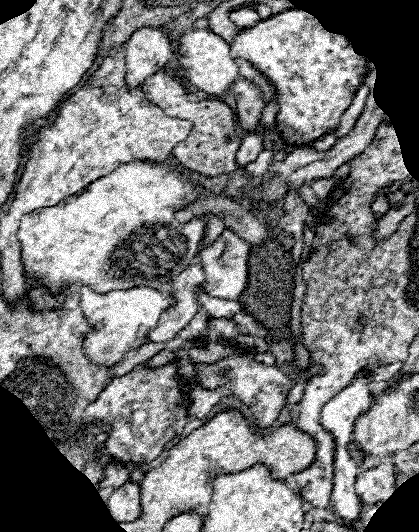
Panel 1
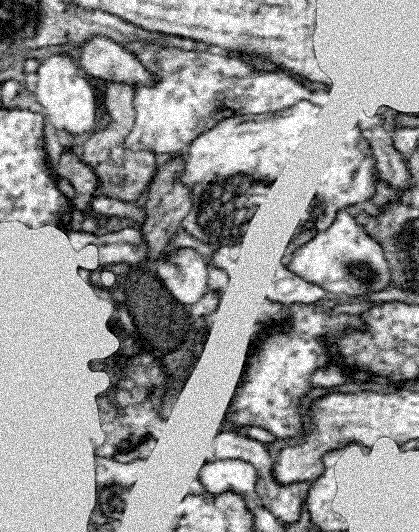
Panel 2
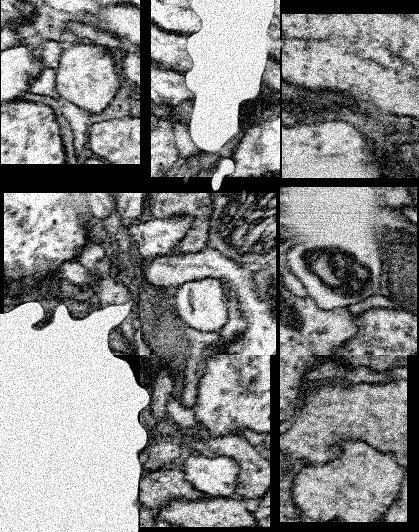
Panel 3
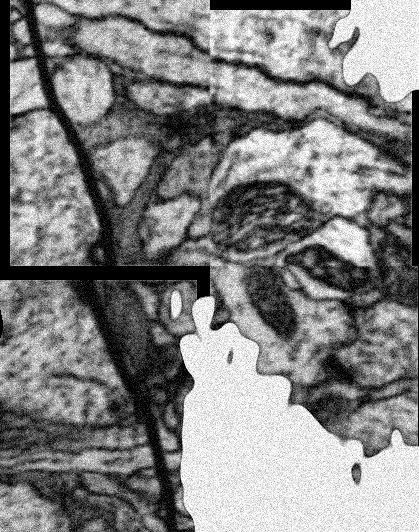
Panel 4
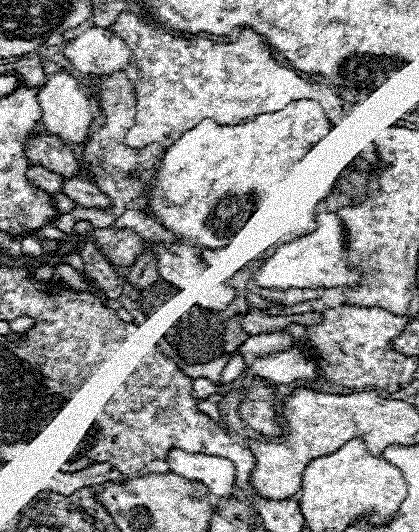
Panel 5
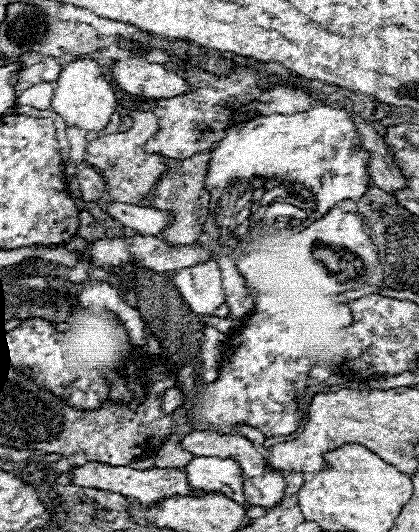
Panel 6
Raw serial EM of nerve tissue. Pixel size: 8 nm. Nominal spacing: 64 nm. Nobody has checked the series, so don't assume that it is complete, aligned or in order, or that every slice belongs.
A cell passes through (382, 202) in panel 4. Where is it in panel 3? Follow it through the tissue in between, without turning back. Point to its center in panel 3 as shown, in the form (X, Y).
(390, 194)

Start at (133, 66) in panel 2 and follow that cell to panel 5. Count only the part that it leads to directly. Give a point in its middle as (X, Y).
(99, 51)

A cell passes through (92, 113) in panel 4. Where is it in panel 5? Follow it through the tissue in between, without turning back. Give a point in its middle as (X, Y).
(66, 106)

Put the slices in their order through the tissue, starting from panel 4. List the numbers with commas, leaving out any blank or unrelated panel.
4, 3, 6, 2, 1, 5

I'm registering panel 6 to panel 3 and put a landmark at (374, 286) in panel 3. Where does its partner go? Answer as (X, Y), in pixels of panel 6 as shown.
(376, 277)

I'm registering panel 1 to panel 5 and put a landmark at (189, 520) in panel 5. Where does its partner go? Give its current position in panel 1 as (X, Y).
(390, 430)

